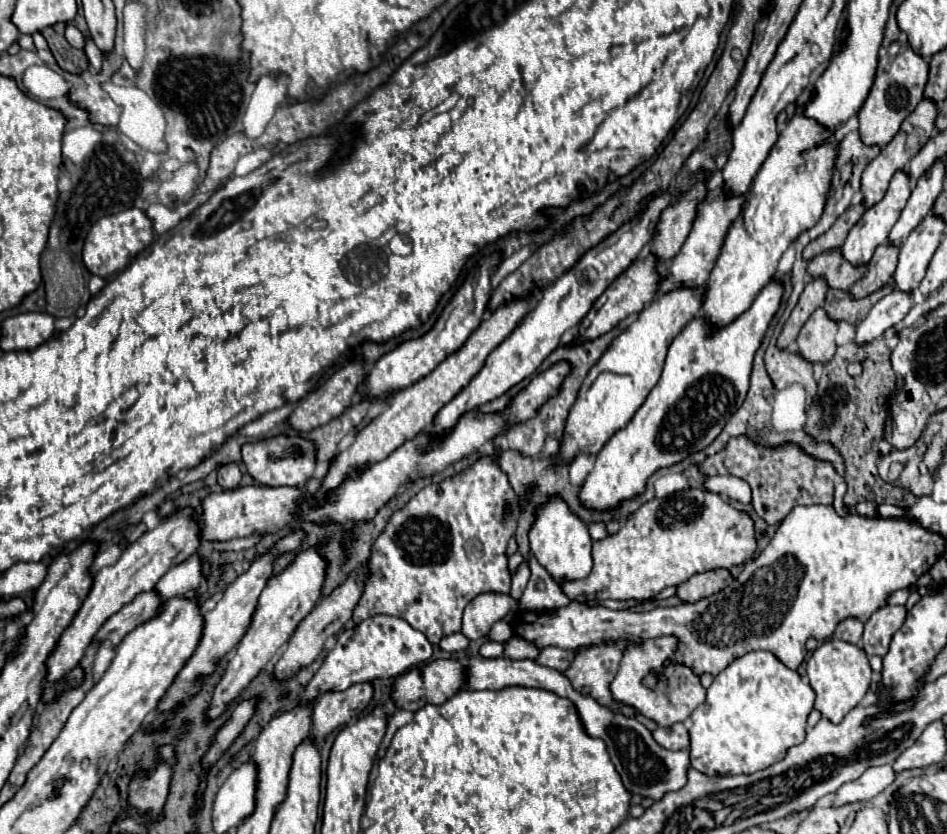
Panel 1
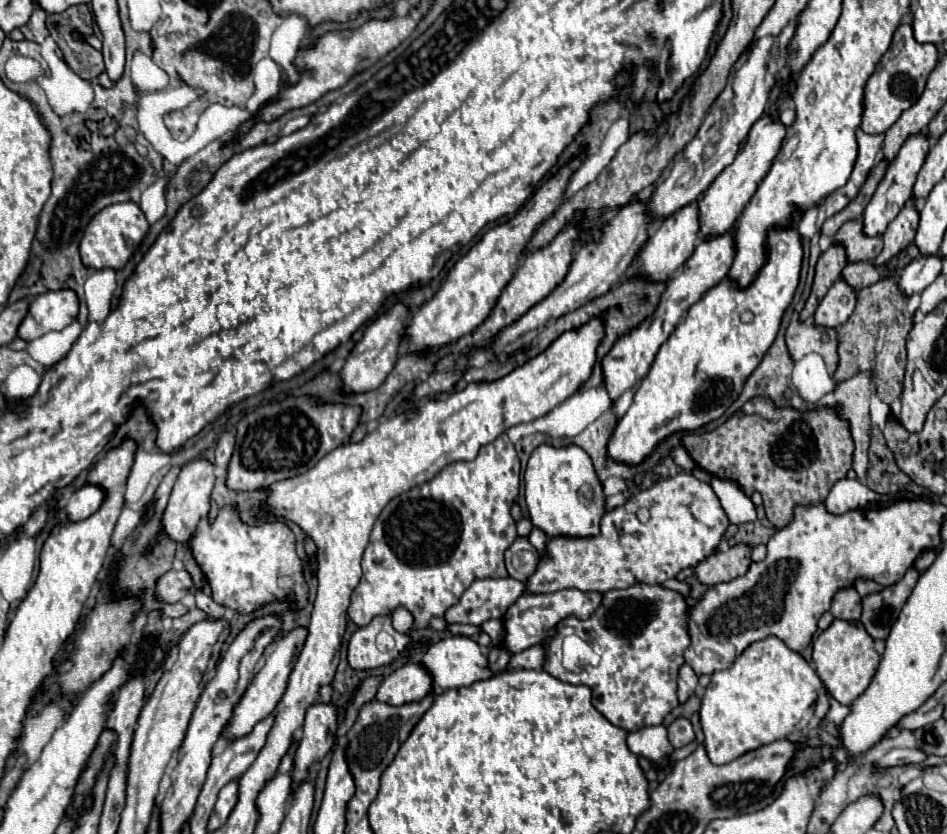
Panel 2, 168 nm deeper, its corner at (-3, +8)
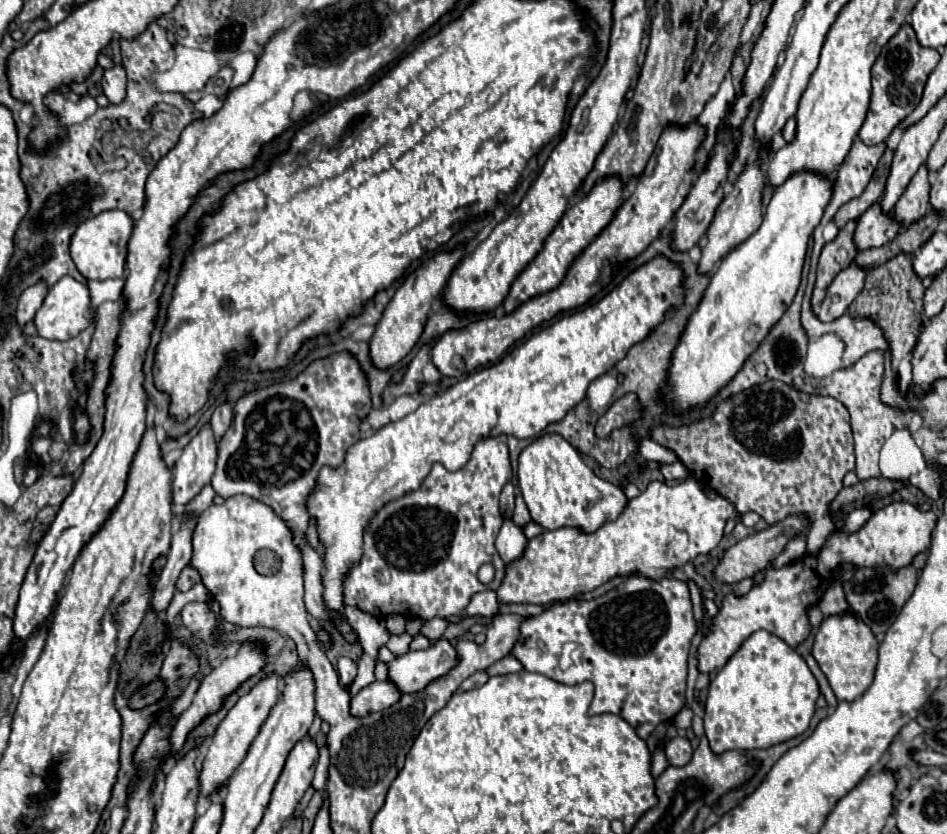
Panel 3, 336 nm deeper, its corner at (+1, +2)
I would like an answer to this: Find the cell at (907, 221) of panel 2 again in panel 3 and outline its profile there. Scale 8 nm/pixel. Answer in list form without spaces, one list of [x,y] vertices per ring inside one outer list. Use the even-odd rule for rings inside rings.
[[[923,164],[917,174],[911,178],[909,186],[905,188],[905,192],[901,194],[899,202],[895,204],[895,218],[901,224],[909,224],[909,222],[917,222],[921,220],[927,210],[929,210],[929,192],[931,192],[931,184],[929,184],[929,172],[927,166]]]

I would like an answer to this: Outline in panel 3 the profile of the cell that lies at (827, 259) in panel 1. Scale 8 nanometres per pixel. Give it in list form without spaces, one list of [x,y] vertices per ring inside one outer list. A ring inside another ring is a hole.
[[[875,202],[859,220],[855,230],[855,244],[857,250],[877,248],[887,244],[897,236],[901,224],[895,220],[893,214],[883,214],[881,202]]]

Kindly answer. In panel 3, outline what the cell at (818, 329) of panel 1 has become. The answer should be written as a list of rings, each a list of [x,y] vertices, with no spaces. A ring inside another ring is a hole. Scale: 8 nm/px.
[[[855,262],[849,264],[849,268],[841,270],[835,280],[831,282],[831,286],[827,288],[827,296],[821,302],[819,308],[819,320],[821,322],[831,322],[835,318],[839,318],[843,312],[847,312],[849,304],[855,300],[855,296],[861,292],[863,288],[863,280],[867,276],[867,270],[857,266]]]

